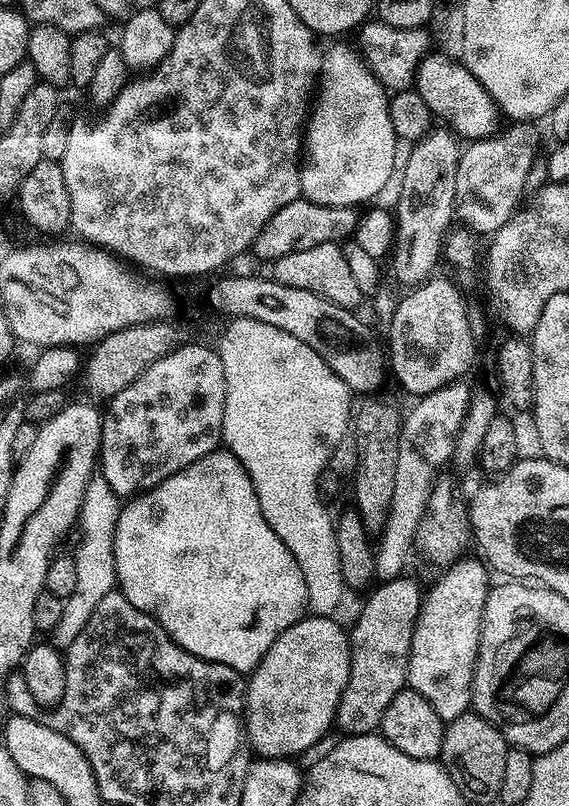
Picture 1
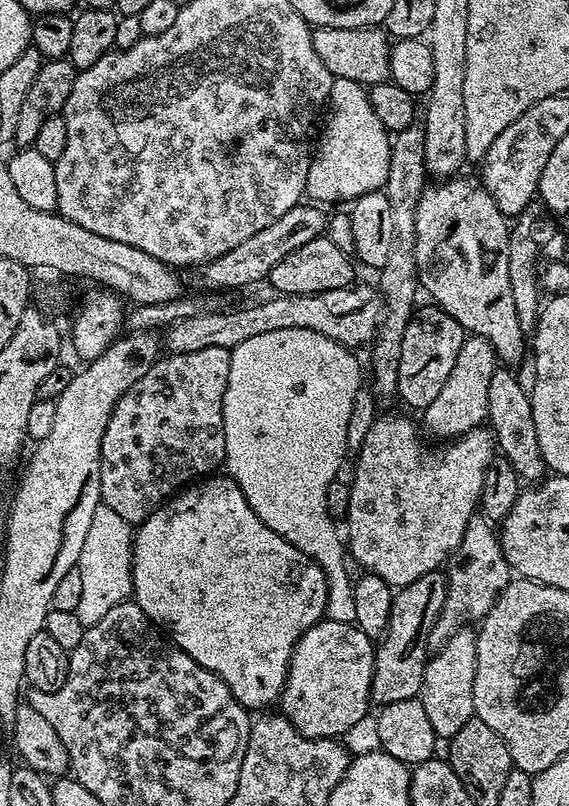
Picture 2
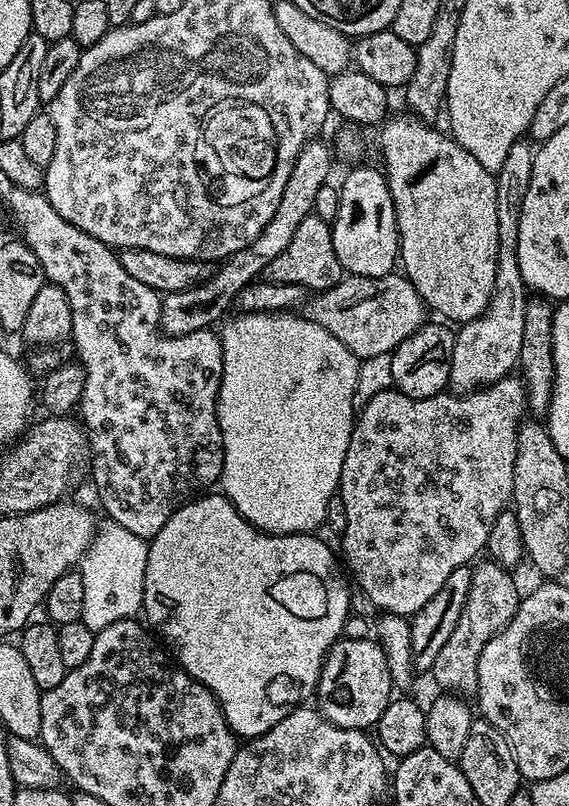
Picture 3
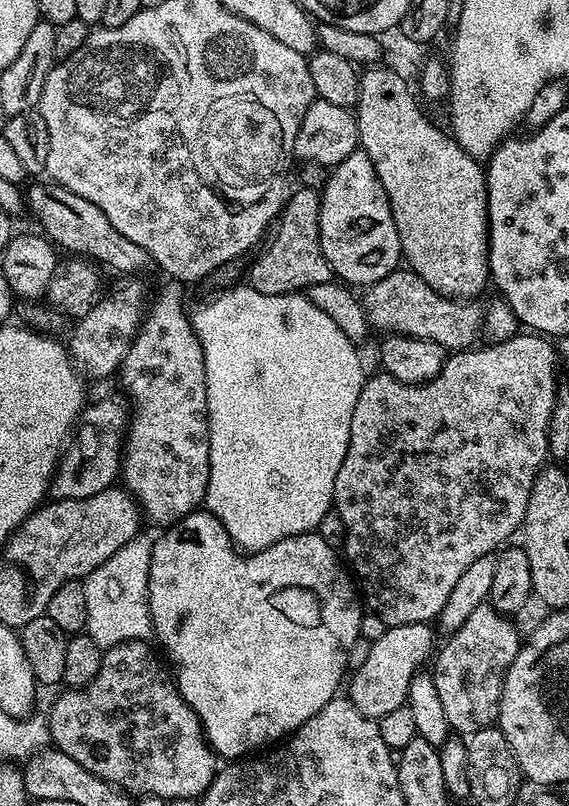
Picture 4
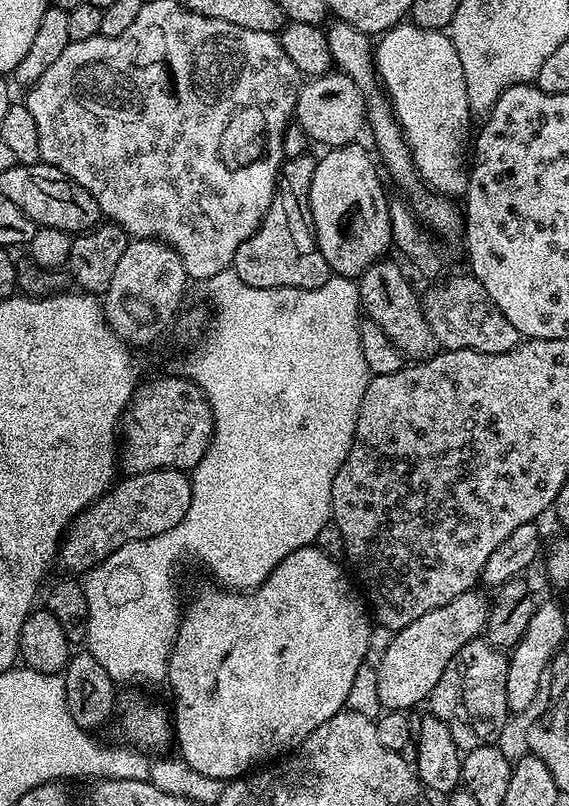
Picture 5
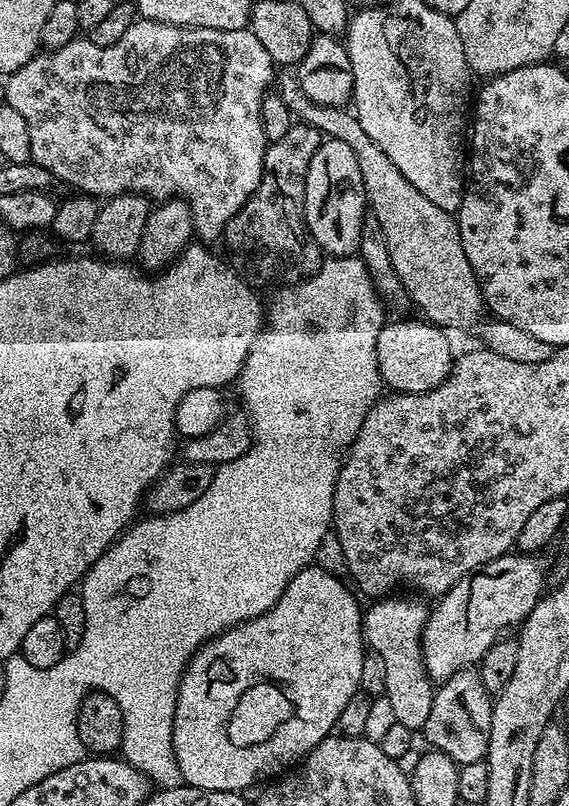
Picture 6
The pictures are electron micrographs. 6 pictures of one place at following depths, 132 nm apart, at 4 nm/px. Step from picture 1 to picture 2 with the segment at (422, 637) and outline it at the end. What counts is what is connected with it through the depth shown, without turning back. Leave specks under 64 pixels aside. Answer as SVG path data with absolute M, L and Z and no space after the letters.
M461 626L445 644L431 653L424 665L424 681L418 699L426 706L430 726L441 741L452 739L466 722L474 718L474 670L476 669L476 632L471 627Z

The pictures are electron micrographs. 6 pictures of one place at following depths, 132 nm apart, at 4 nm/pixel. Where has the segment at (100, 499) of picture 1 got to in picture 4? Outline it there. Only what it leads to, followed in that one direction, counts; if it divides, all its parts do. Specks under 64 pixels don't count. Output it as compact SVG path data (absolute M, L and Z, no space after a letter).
M143 538L131 540L115 556L93 570L90 578L83 581L86 598L90 601L90 635L94 642L100 644L101 649L113 648L124 640L147 641L153 635L148 609L149 555L149 541Z

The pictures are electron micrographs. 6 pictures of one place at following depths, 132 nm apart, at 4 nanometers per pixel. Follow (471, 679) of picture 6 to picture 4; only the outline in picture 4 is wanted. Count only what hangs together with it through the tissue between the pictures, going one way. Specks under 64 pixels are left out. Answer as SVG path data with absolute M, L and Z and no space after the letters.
M491 603L480 604L470 613L470 618L466 618L466 622L462 622L462 626L458 626L458 630L445 639L448 641L441 648L439 645L438 651L431 661L430 671L434 678L434 686L438 689L438 699L446 710L448 727L461 737L470 737L478 730L491 728L497 723L500 715L504 675L507 674L509 666L514 662L522 643L522 632L520 636L519 630L512 623L513 621L509 617L494 610Z

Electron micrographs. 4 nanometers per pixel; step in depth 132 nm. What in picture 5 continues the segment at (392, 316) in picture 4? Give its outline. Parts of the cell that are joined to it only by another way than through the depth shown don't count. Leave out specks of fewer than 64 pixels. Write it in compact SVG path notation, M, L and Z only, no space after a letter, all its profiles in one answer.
M470 274L456 276L453 280L448 280L445 284L430 289L428 293L423 293L422 307L430 322L430 330L434 330L434 338L444 350L474 350L486 354L502 354L506 350L514 350L514 346L522 339L520 332L514 330L514 326L510 326L506 314L502 314L502 310L498 310L498 306L494 306L490 294L486 294L482 282L478 282Z

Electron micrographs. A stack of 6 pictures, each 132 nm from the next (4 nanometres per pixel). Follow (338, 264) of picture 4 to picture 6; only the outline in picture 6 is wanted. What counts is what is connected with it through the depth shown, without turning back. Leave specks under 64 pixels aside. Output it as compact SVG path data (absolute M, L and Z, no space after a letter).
M325 139L314 158L310 158L304 191L304 221L321 253L329 257L353 255L360 246L362 222L367 208L362 170L358 170L358 158L354 158L354 150L350 150L346 142Z

